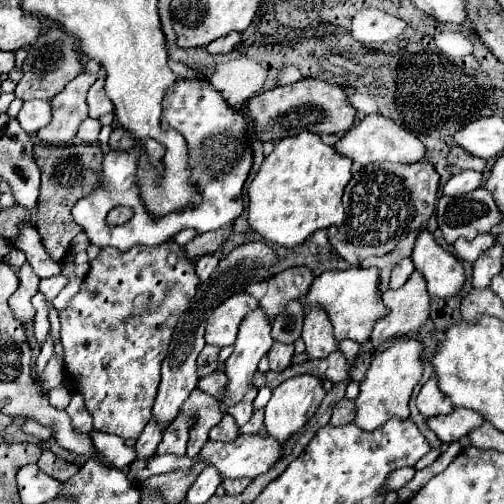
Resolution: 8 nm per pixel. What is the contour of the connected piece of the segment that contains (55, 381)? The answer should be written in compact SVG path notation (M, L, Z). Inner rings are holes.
M53 356L47 364L47 368L43 370L41 374L41 382L43 382L43 390L49 392L51 388L57 388L61 386L65 380L65 372L63 372L63 364Z

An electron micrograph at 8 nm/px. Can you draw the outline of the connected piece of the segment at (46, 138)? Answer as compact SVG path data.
M83 72L59 92L53 104L53 120L37 132L45 144L67 144L75 138L79 124L87 118L87 90L95 84L97 74Z

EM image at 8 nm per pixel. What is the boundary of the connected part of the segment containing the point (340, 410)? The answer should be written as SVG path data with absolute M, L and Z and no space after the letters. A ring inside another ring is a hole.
M343 398L341 402L335 404L333 408L333 416L331 416L331 422L333 426L345 426L345 424L351 424L355 420L355 404L347 398Z

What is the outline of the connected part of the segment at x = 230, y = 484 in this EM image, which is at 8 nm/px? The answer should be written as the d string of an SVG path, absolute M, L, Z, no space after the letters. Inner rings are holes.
M235 478L235 480L223 480L223 488L227 494L231 496L237 496L241 494L247 486L251 484L251 478Z

